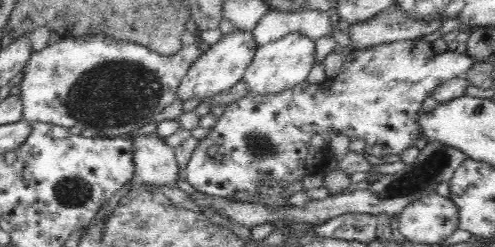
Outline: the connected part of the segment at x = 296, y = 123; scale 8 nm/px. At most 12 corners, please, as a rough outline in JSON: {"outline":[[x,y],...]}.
{"outline":[[416,39],[324,84],[224,106],[185,168],[250,202],[314,174],[332,134],[398,157],[424,100],[476,63]]}

